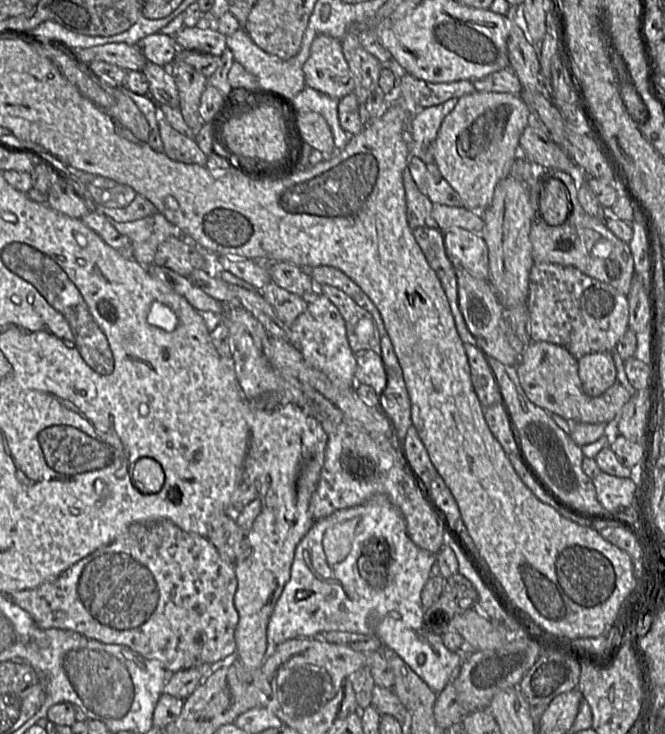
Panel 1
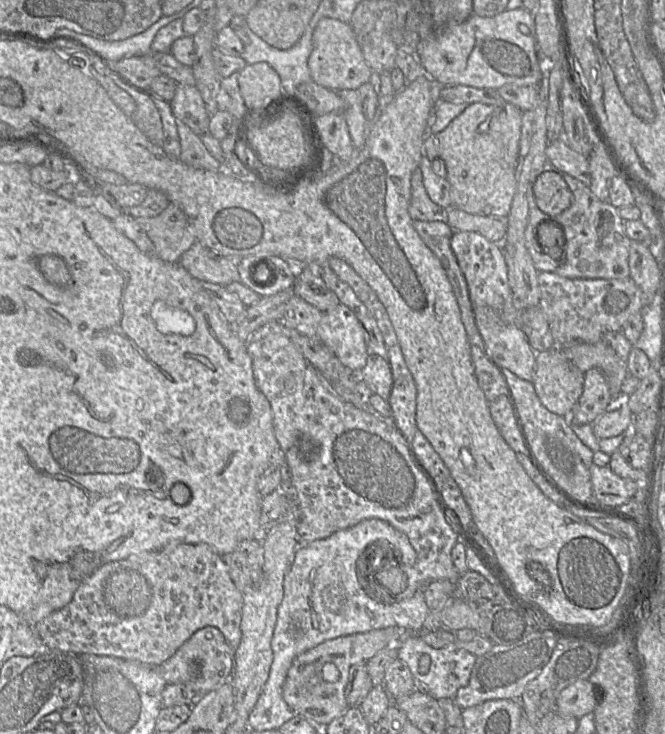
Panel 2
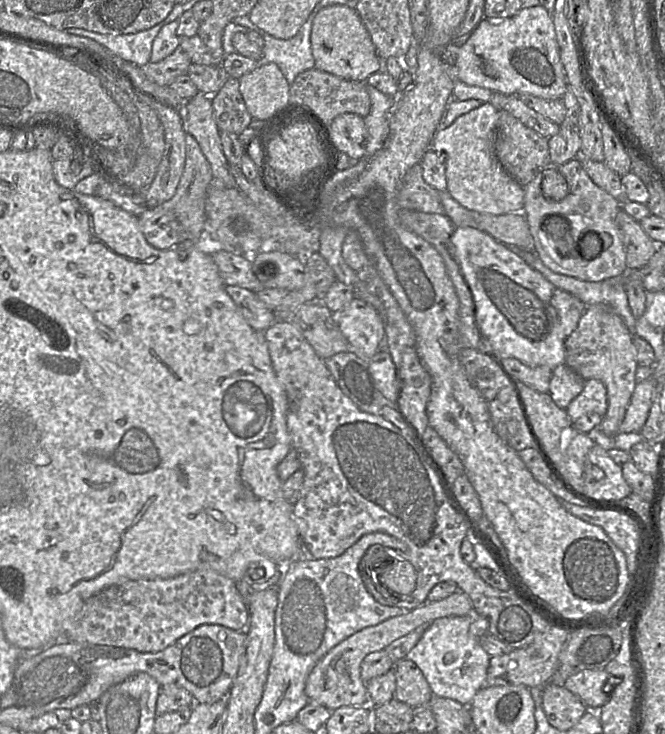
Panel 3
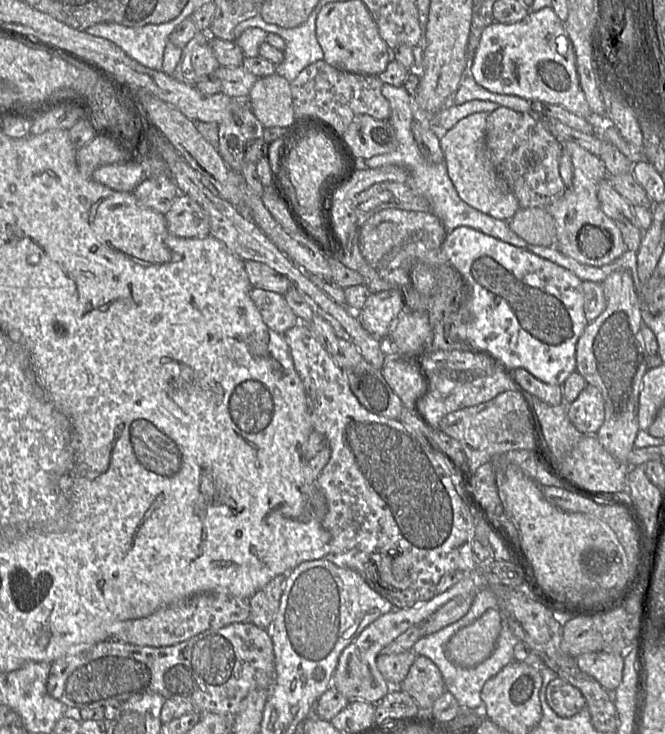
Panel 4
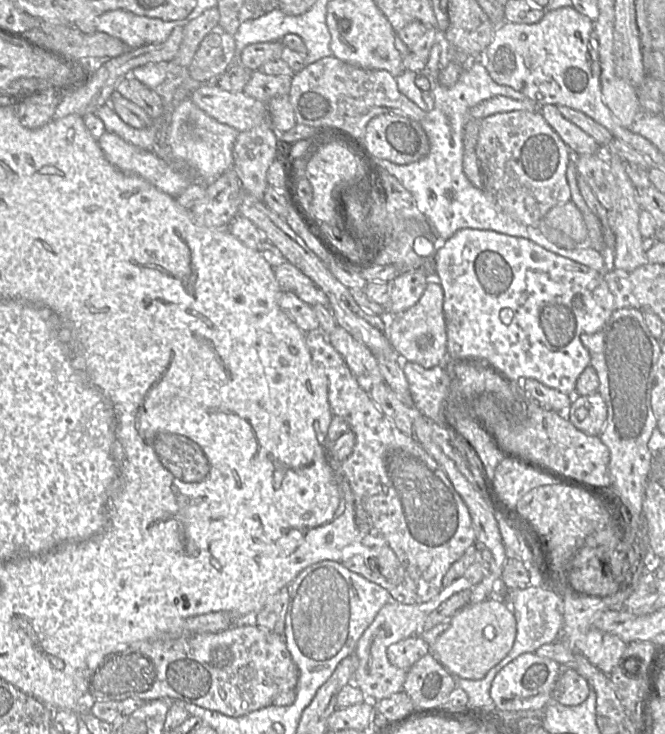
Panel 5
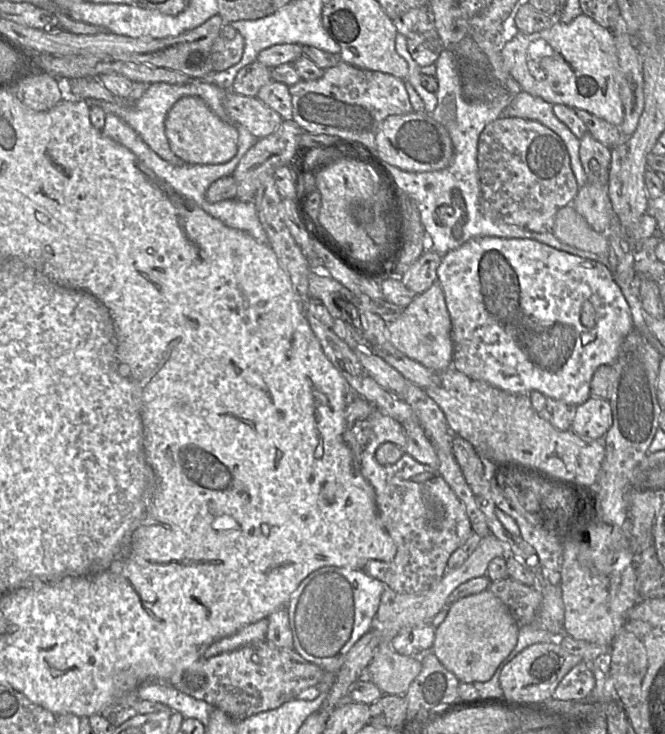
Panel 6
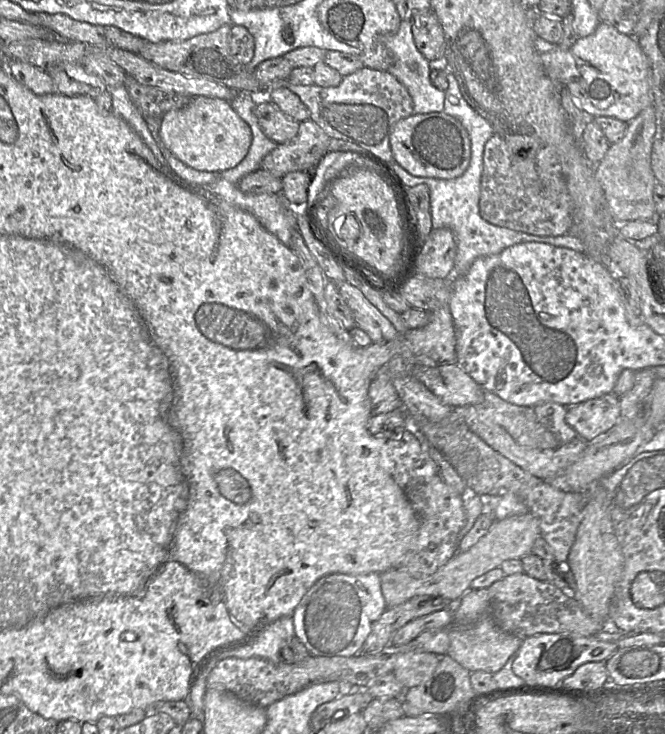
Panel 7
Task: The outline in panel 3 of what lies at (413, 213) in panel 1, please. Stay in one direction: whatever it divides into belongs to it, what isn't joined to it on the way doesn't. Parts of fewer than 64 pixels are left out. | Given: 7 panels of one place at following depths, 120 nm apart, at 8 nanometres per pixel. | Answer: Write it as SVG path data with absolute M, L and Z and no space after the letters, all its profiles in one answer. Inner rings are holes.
M418 163L403 178L398 204L401 209L445 215L440 193L425 182L422 167Z

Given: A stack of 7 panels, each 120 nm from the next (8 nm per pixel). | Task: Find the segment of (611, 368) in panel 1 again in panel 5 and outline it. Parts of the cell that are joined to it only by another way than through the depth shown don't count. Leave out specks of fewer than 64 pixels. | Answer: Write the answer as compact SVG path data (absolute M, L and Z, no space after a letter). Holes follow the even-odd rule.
M598 393L586 396L569 396L572 404L568 410L568 420L578 430L588 436L599 436L607 421L607 405Z

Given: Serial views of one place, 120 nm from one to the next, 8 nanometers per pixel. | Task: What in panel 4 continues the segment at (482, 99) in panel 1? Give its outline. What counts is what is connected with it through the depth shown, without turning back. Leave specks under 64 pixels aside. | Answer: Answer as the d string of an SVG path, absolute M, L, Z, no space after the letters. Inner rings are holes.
M479 112L459 120L440 139L440 145L448 176L459 197L482 213L508 221L520 209L520 205L490 160L485 144L487 116L487 113Z

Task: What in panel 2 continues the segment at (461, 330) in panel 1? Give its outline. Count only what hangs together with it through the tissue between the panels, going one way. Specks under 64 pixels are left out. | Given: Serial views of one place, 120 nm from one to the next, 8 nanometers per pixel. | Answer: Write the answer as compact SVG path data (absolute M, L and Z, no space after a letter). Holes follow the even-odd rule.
M413 220L413 226L424 243L440 260L447 274L459 306L461 321L470 346L475 345L484 351L484 342L475 324L469 290L450 246L454 230L447 222L442 221Z

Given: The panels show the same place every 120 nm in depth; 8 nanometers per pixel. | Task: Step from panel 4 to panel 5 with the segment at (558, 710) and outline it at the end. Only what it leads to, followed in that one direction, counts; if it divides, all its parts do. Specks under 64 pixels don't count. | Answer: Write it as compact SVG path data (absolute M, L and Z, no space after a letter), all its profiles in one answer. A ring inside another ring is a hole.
M564 668L551 690L551 698L564 706L576 706L586 700L589 685L573 668Z

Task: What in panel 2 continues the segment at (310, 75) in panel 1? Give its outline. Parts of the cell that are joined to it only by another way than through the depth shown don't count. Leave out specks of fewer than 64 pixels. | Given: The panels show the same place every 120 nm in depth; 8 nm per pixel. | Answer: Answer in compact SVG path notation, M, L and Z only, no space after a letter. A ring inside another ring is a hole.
M328 17L322 18L314 29L308 66L312 81L334 91L356 90L369 82L373 73L350 23Z

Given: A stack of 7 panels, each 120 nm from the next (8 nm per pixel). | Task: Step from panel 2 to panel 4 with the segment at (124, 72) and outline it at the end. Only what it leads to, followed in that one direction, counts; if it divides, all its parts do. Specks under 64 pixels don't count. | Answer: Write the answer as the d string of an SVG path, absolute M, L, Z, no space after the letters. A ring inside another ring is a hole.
M198 32L182 49L181 58L171 76L195 85L219 68L220 64L211 47L212 39L208 32Z

